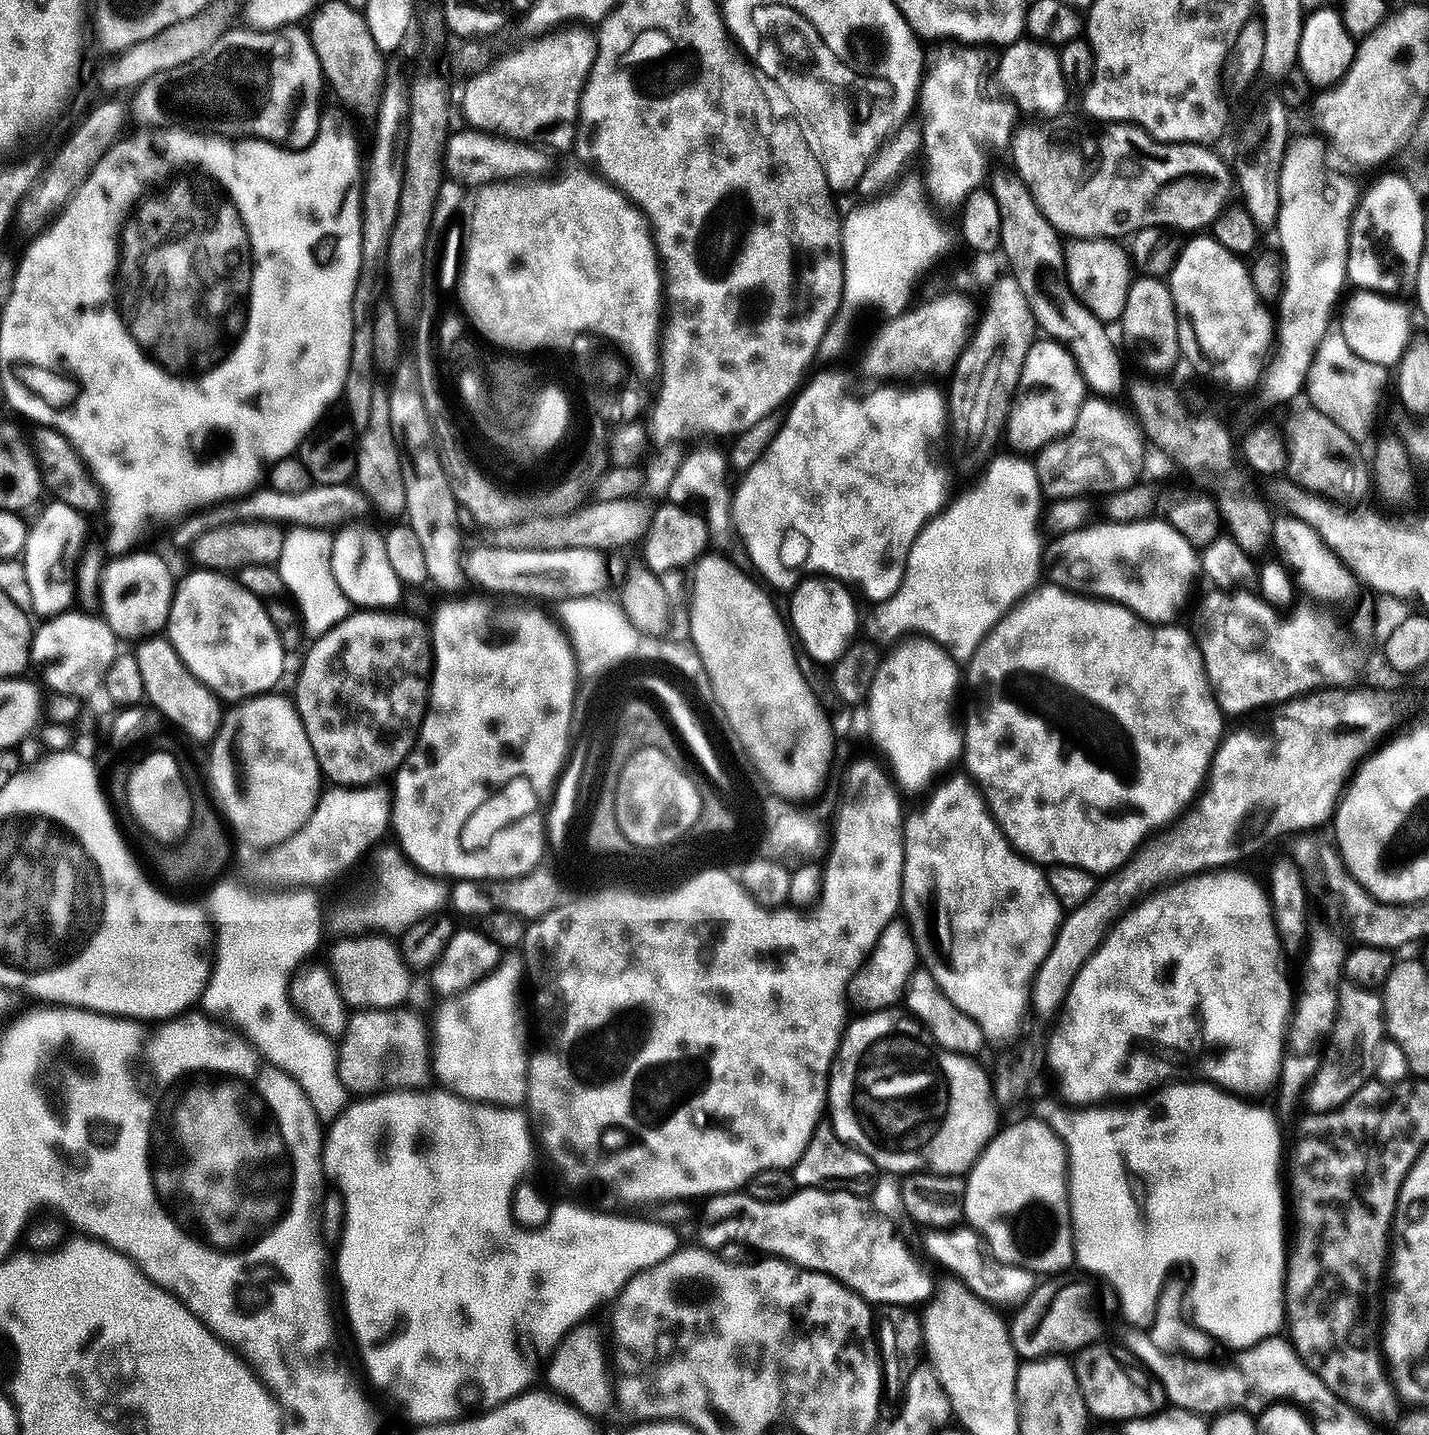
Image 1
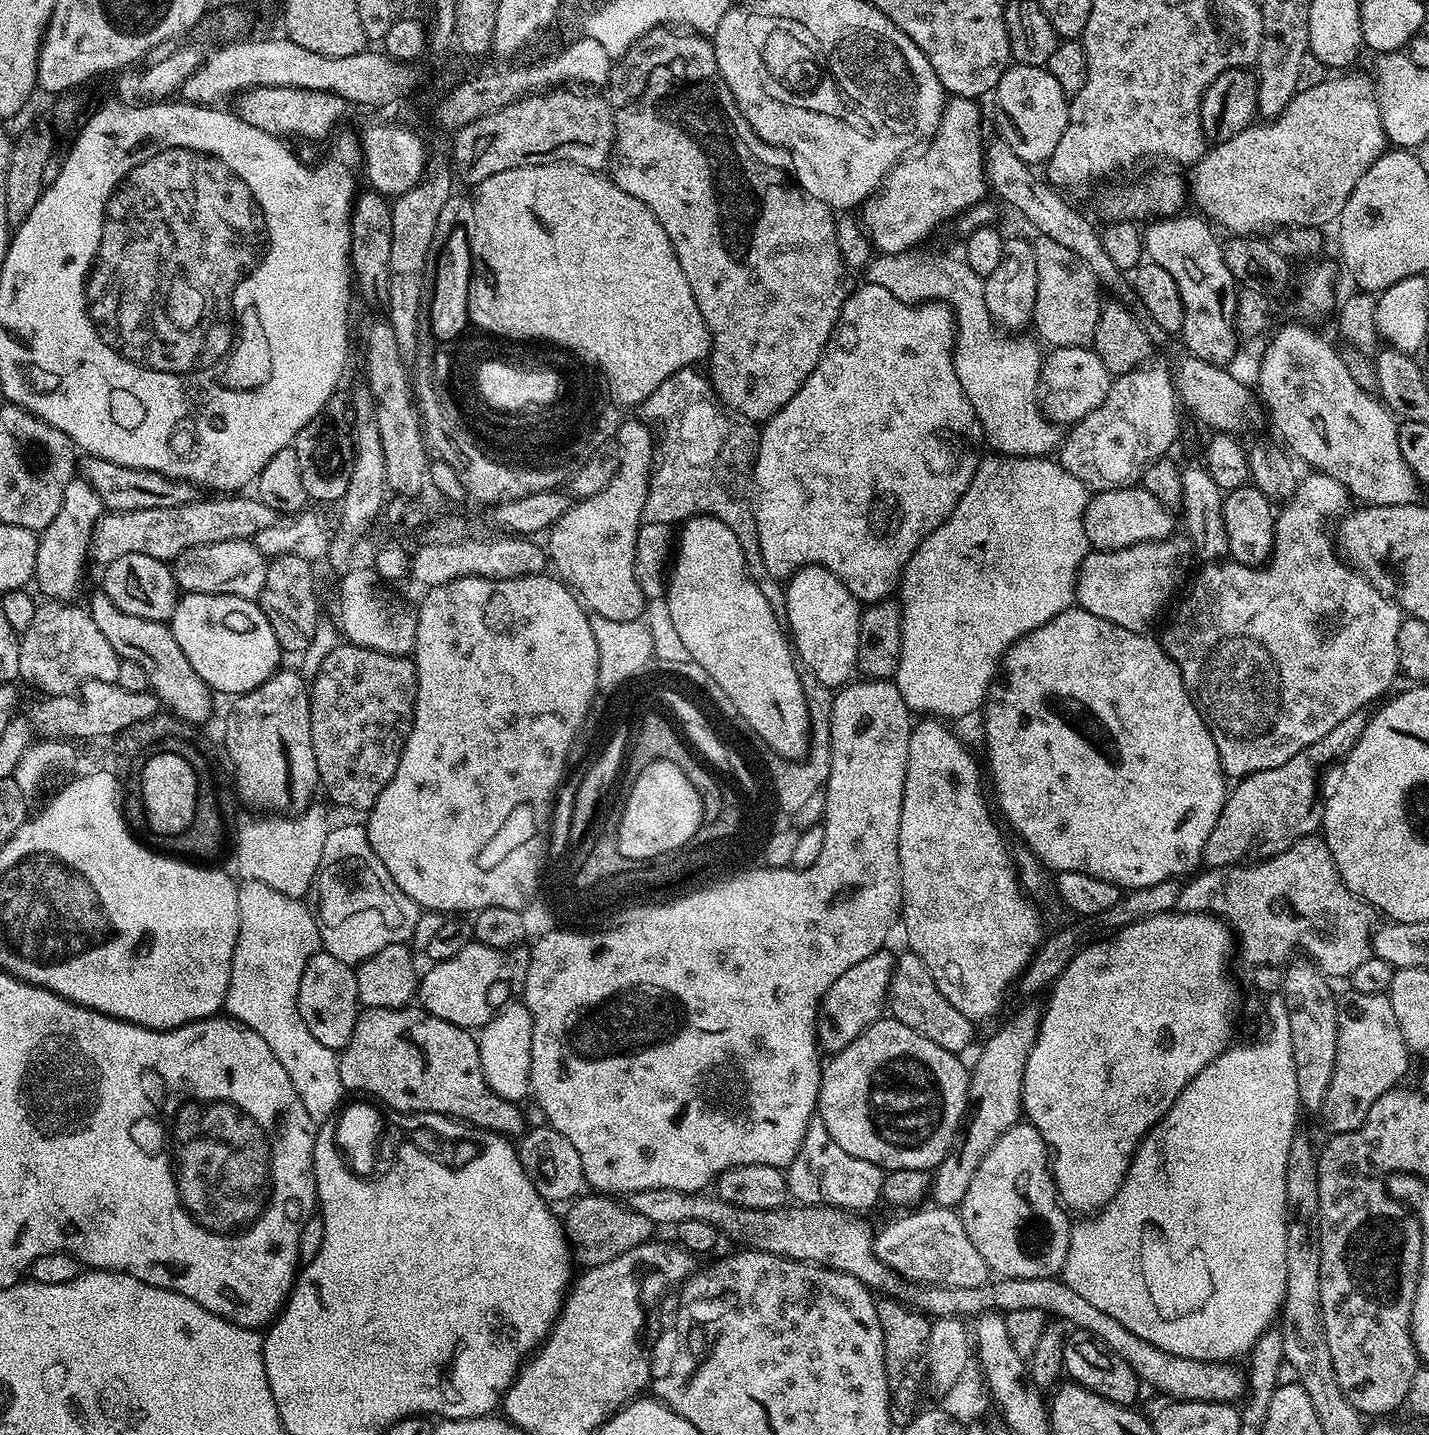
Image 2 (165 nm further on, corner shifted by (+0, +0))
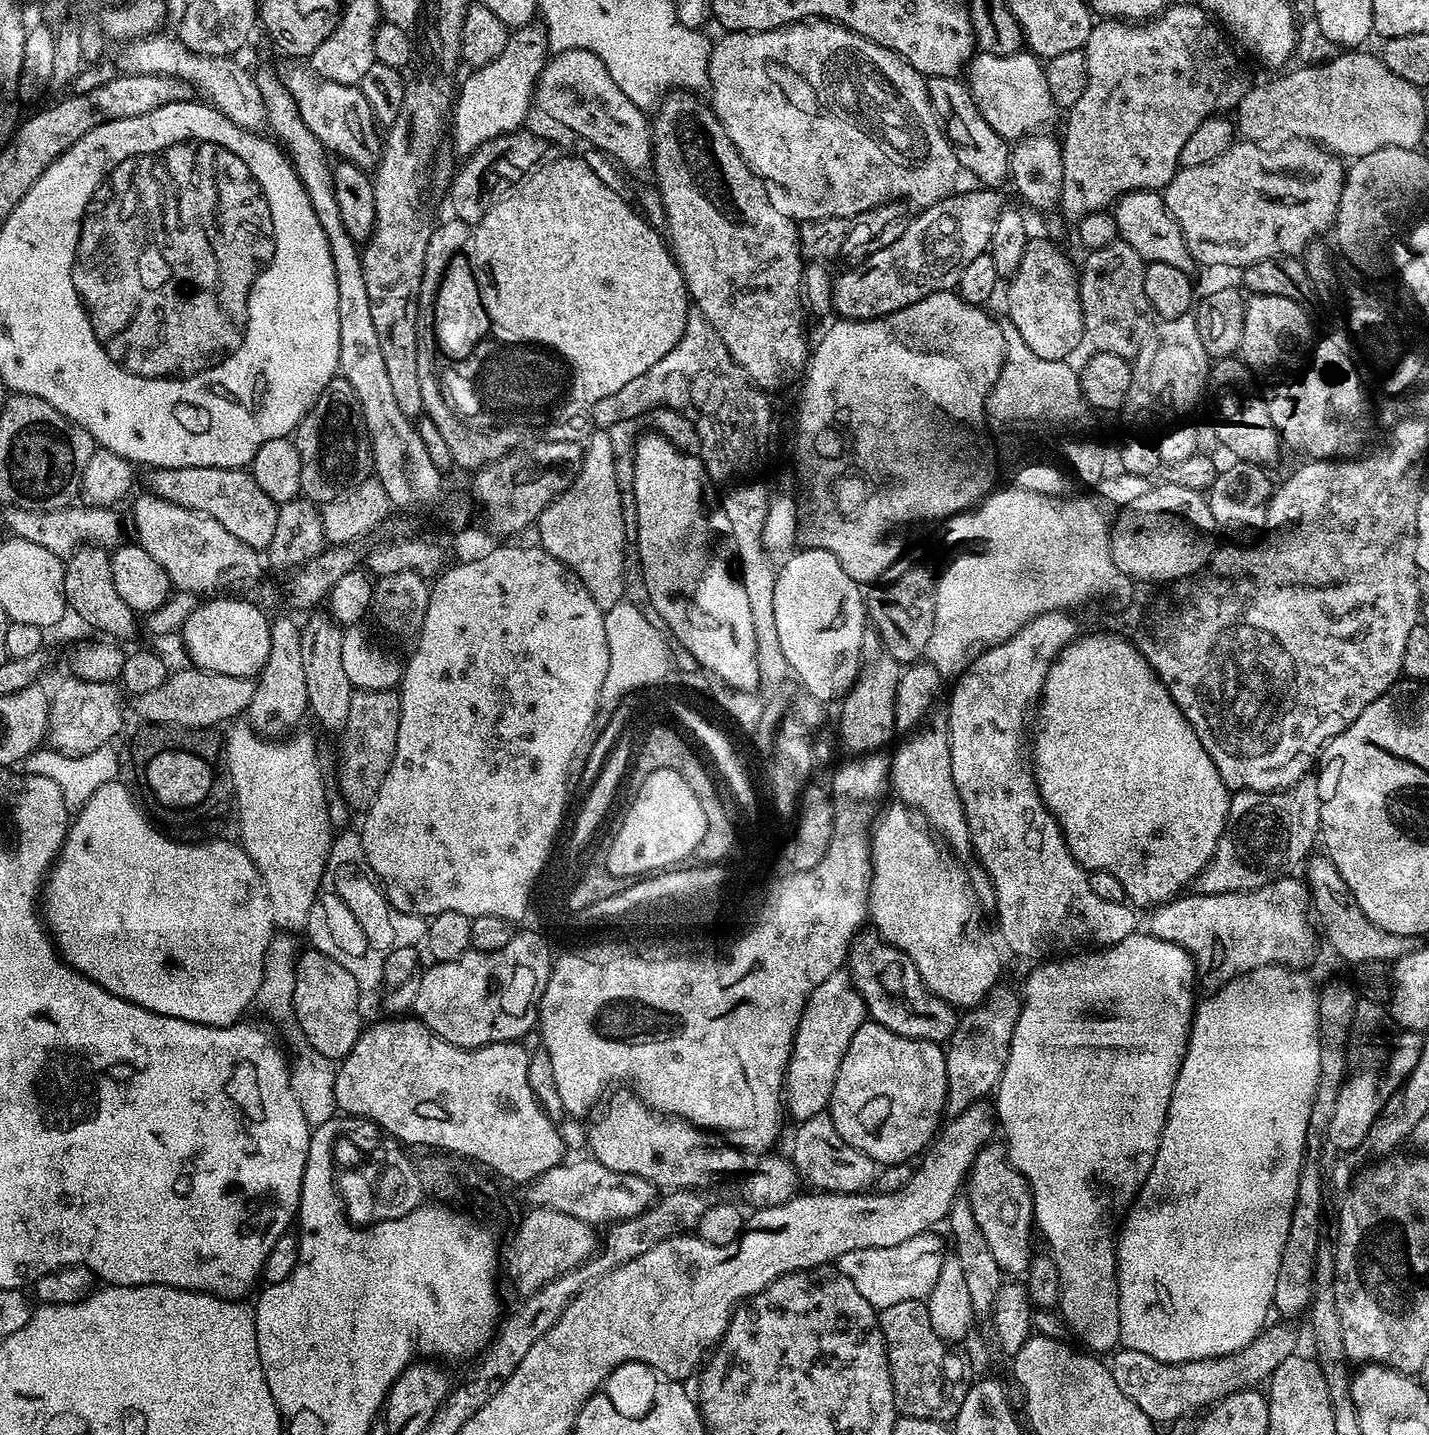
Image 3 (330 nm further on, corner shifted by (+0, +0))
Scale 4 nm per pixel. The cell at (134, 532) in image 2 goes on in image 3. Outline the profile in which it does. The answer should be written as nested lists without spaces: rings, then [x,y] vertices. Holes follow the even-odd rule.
[[[69,506],[58,510],[46,510],[45,512],[5,507],[3,509],[4,524],[12,531],[9,533],[15,539],[35,542],[38,546],[43,546],[45,550],[50,550],[50,554],[61,558],[73,556],[79,548],[83,548],[86,544],[97,544],[100,548],[112,550],[125,539],[124,524],[120,521],[115,507],[76,507]]]

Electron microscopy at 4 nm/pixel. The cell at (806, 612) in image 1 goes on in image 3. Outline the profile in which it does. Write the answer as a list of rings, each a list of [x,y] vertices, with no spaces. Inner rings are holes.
[[[801,547],[800,552],[793,551],[788,561],[782,563],[776,570],[776,581],[774,582],[774,622],[778,626],[778,646],[782,646],[782,653],[786,656],[786,662],[791,668],[791,675],[800,679],[800,684],[813,696],[816,700],[836,700],[839,701],[845,692],[849,692],[852,684],[856,681],[856,676],[860,672],[862,650],[862,634],[866,627],[866,596],[861,585],[854,582],[854,578],[850,578],[850,574],[846,574],[846,570],[842,570],[842,562],[838,562],[838,558],[834,554],[830,554],[830,550],[818,550],[817,548]]]

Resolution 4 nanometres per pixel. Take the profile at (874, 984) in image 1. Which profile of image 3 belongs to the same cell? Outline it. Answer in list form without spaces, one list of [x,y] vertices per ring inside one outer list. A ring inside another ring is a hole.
[[[847,970],[830,974],[830,978],[826,978],[826,982],[822,982],[822,986],[814,990],[814,994],[810,994],[798,1022],[794,1046],[788,1059],[788,1073],[784,1076],[784,1102],[787,1115],[791,1119],[793,1116],[793,1121],[810,1118],[831,1105],[834,1082],[838,1078],[842,1058],[846,1058],[846,1050],[850,1050],[850,1038],[858,1034],[858,1026],[865,1024],[867,1016],[868,1008],[864,1005],[862,994],[856,989],[856,983],[852,981],[852,975]]]

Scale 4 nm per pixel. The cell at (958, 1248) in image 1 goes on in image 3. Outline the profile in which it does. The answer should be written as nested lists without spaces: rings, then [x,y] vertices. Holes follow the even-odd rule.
[[[935,1231],[923,1232],[914,1238],[906,1238],[906,1242],[898,1242],[898,1246],[850,1250],[850,1254],[840,1256],[838,1270],[854,1282],[858,1294],[862,1294],[874,1309],[911,1300],[927,1301],[930,1290],[934,1290],[934,1282],[938,1282],[938,1270],[942,1270],[946,1259],[945,1241],[943,1244],[936,1235]]]

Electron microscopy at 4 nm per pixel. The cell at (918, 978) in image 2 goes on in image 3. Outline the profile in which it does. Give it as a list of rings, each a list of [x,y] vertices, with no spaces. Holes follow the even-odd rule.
[[[861,930],[852,939],[846,970],[852,975],[856,989],[862,994],[868,1016],[886,1030],[915,1040],[947,1042],[954,1034],[958,1019],[957,1009],[930,991],[922,982],[914,962],[893,944],[887,944],[879,932]]]

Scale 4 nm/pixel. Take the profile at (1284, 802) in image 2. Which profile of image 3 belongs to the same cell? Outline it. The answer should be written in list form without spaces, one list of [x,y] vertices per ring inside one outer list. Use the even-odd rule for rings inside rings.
[[[1309,774],[1304,776],[1297,782],[1292,784],[1289,788],[1281,788],[1279,792],[1238,792],[1233,791],[1231,793],[1228,802],[1228,817],[1224,823],[1224,829],[1222,834],[1218,838],[1218,846],[1214,850],[1211,860],[1208,861],[1208,865],[1205,866],[1203,872],[1192,881],[1190,888],[1195,895],[1205,896],[1206,894],[1226,894],[1227,892],[1250,892],[1257,888],[1262,887],[1264,884],[1268,884],[1272,880],[1279,880],[1282,876],[1287,876],[1293,870],[1305,863],[1313,855],[1314,849],[1317,847],[1318,837],[1320,836],[1320,805],[1322,803],[1322,791],[1316,785],[1315,775]]]

